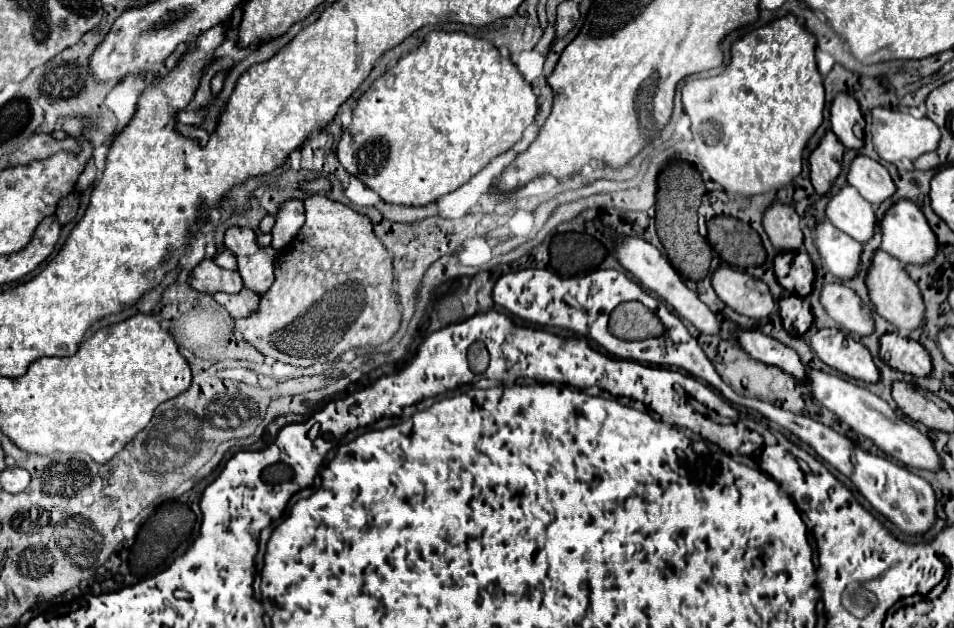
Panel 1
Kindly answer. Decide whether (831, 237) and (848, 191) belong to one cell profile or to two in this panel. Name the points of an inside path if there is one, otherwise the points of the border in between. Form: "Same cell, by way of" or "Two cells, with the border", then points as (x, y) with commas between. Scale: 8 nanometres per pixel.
Two cells, with the border (825, 218), (828, 218), (834, 227), (843, 231), (852, 239), (858, 241), (858, 243), (863, 244)

